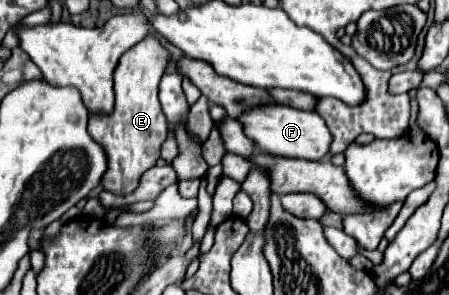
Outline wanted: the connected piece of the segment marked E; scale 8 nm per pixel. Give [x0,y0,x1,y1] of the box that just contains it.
[88,38,168,196]

